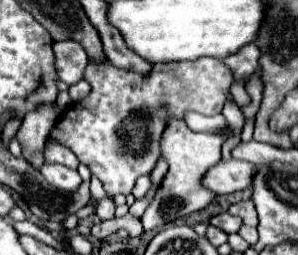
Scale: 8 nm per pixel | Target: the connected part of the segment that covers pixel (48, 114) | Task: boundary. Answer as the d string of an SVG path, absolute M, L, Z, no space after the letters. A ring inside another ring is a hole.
M41 105L37 111L25 115L17 131L17 141L21 143L23 157L35 169L43 165L43 147L49 131L55 127L57 117L57 105Z

